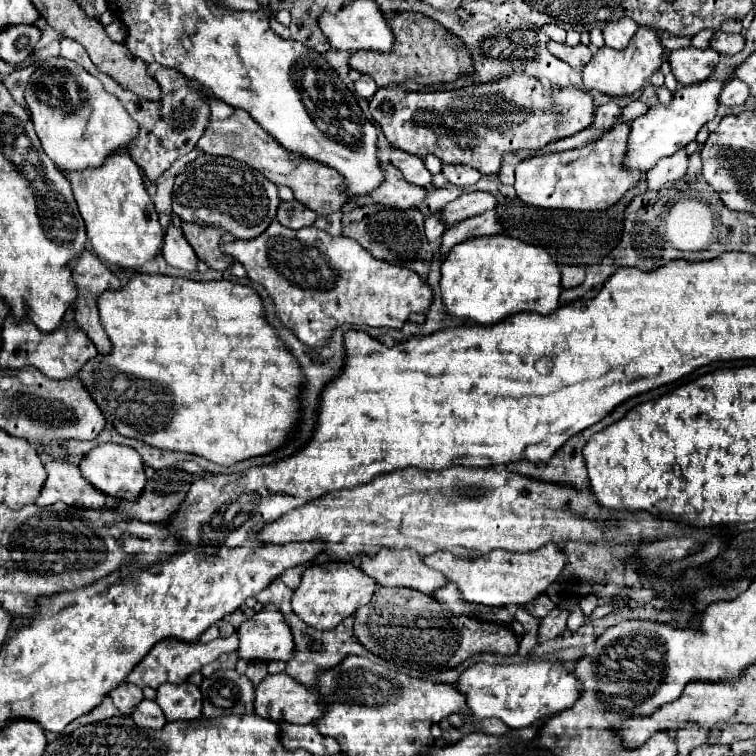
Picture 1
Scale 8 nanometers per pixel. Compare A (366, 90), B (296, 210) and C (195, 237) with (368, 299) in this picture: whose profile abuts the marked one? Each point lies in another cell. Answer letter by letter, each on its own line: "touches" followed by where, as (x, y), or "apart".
A: apart
B: touches (289, 227)
C: touches (225, 253)

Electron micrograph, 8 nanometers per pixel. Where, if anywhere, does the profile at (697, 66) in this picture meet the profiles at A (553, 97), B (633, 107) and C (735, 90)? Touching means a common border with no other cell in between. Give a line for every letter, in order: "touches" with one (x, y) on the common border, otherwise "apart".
A: apart
B: apart
C: apart

